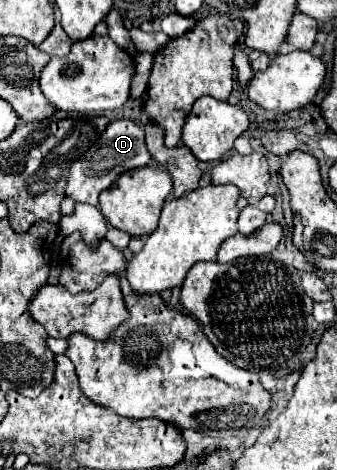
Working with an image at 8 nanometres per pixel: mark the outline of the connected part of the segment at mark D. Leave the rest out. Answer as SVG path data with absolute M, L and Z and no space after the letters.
M112 121L100 139L70 167L68 183L66 183L66 197L74 199L76 203L90 203L98 205L98 195L108 189L122 173L146 167L152 163L152 155L144 143L144 131L134 121Z

